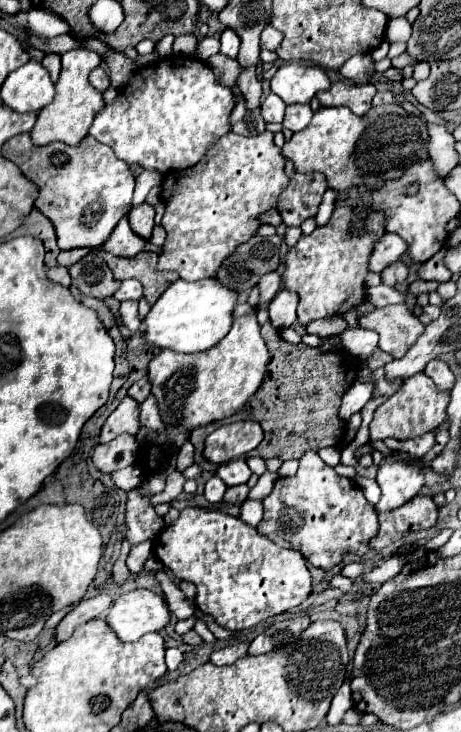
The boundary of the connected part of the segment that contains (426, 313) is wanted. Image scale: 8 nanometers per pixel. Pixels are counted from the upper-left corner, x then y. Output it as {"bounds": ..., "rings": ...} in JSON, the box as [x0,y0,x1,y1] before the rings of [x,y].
{"bounds":[419,306,441,326],"rings":[[[425,306],[423,308],[423,312],[421,312],[421,316],[419,316],[419,322],[423,324],[423,326],[427,326],[427,324],[431,324],[433,320],[437,320],[439,318],[439,312],[441,312],[441,308],[439,306]]]}

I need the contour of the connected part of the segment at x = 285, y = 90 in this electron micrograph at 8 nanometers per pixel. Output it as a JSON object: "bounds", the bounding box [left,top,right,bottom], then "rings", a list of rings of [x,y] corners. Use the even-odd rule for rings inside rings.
{"bounds":[271,62,331,104],"rings":[[[297,62],[279,66],[277,74],[271,78],[271,92],[285,104],[307,104],[319,90],[327,90],[329,86],[331,82],[323,68],[303,66]]]}

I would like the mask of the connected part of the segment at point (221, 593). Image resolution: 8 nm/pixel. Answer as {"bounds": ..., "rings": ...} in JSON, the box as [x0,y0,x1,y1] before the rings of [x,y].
{"bounds":[153,510,311,632],"rings":[[[181,510],[177,522],[153,540],[153,550],[177,578],[197,586],[199,610],[235,632],[297,608],[311,594],[311,574],[297,550],[281,548],[241,518],[217,510]]]}

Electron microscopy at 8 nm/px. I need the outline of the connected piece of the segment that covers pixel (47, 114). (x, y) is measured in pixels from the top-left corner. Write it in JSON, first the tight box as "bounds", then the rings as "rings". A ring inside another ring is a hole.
{"bounds":[31,46,105,146],"rings":[[[79,46],[79,48],[65,52],[61,56],[61,60],[63,60],[63,68],[61,68],[61,76],[55,84],[55,88],[57,88],[55,100],[37,114],[37,122],[31,130],[31,140],[35,146],[45,146],[55,140],[65,142],[69,146],[79,144],[87,136],[87,130],[89,130],[95,114],[105,106],[103,94],[99,90],[95,90],[87,80],[89,72],[101,64],[101,56],[95,50]]]}

